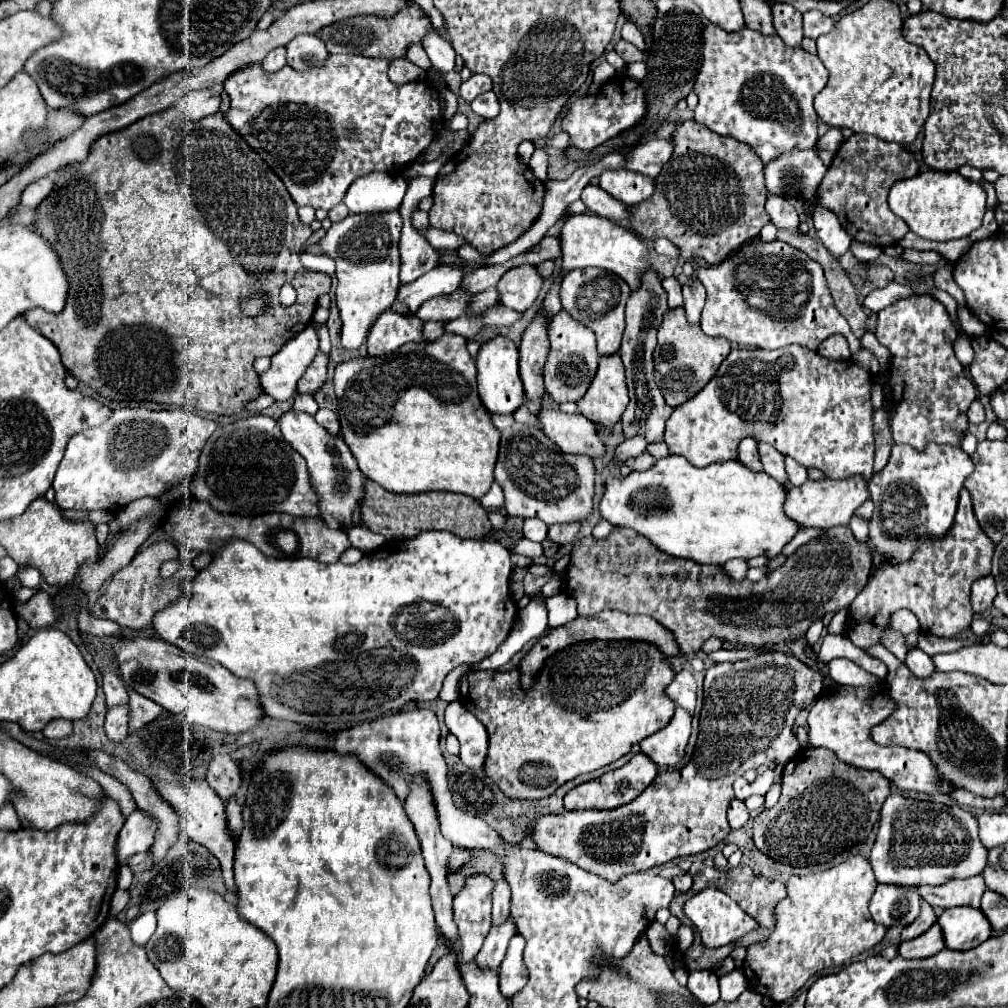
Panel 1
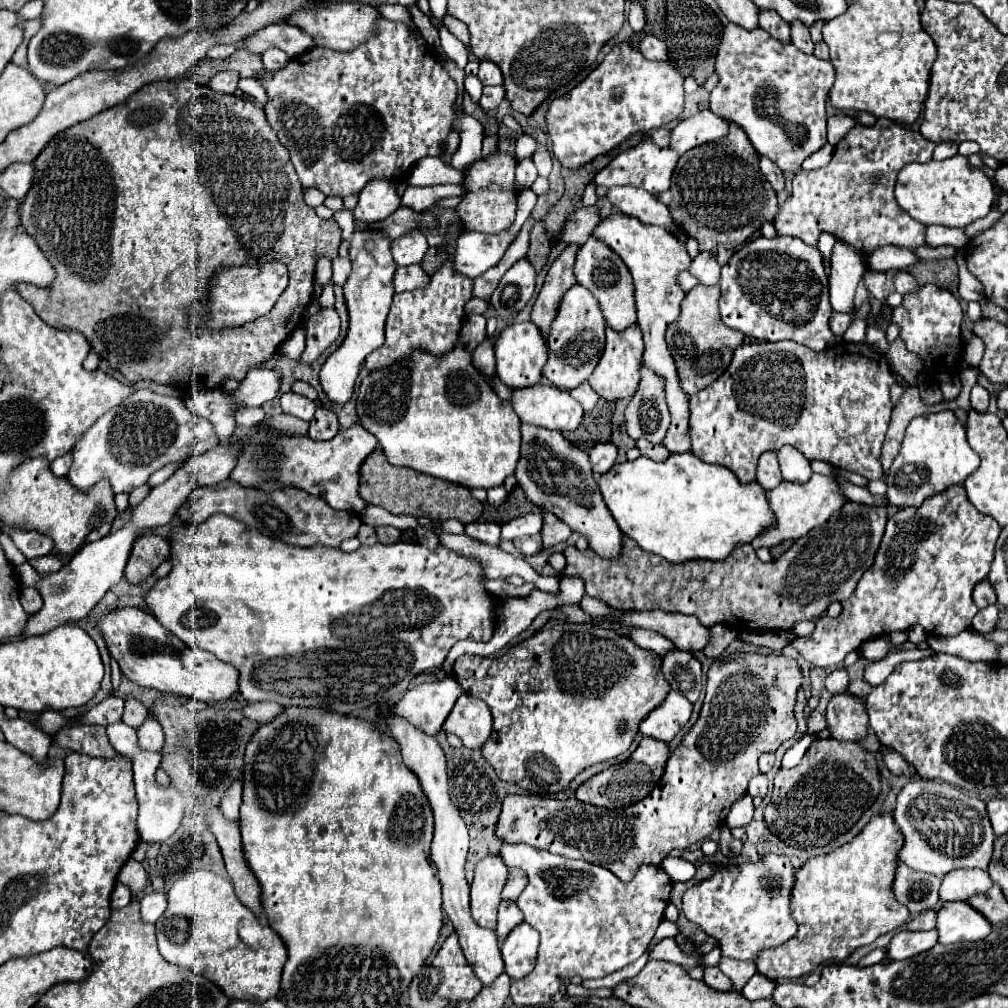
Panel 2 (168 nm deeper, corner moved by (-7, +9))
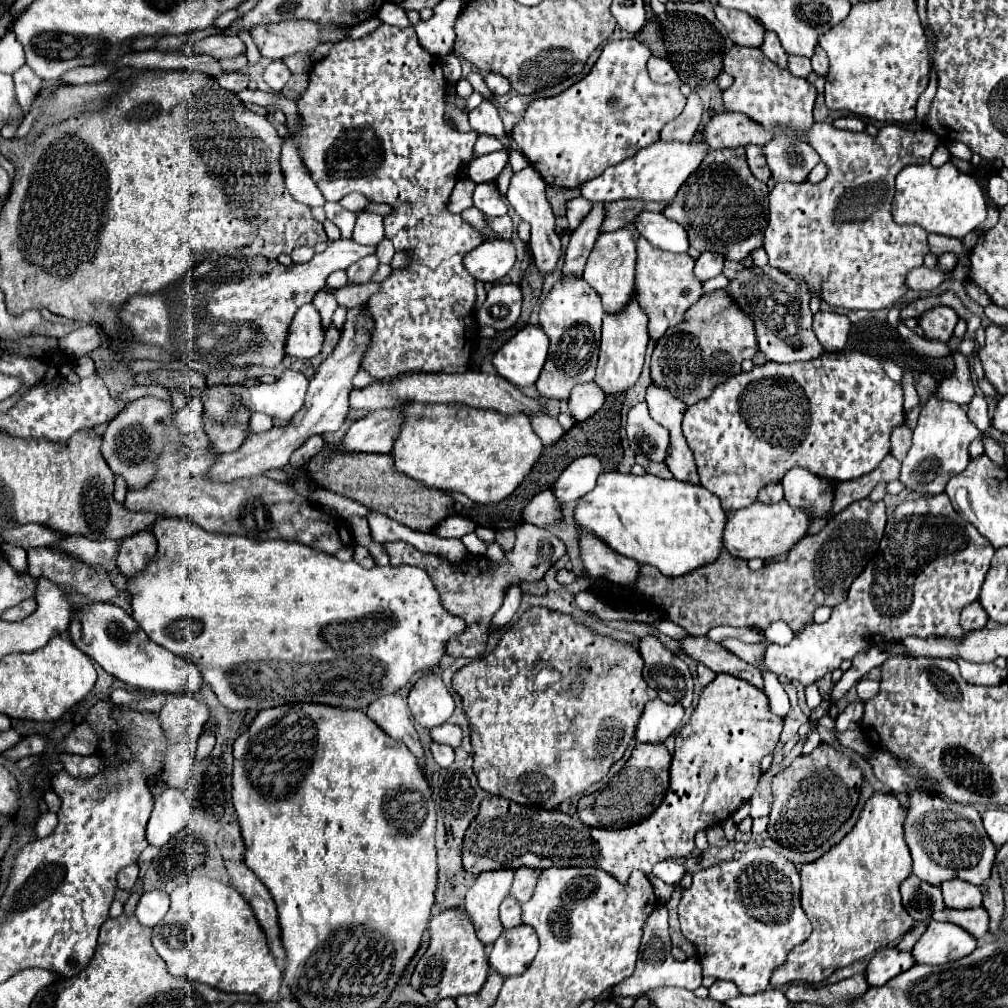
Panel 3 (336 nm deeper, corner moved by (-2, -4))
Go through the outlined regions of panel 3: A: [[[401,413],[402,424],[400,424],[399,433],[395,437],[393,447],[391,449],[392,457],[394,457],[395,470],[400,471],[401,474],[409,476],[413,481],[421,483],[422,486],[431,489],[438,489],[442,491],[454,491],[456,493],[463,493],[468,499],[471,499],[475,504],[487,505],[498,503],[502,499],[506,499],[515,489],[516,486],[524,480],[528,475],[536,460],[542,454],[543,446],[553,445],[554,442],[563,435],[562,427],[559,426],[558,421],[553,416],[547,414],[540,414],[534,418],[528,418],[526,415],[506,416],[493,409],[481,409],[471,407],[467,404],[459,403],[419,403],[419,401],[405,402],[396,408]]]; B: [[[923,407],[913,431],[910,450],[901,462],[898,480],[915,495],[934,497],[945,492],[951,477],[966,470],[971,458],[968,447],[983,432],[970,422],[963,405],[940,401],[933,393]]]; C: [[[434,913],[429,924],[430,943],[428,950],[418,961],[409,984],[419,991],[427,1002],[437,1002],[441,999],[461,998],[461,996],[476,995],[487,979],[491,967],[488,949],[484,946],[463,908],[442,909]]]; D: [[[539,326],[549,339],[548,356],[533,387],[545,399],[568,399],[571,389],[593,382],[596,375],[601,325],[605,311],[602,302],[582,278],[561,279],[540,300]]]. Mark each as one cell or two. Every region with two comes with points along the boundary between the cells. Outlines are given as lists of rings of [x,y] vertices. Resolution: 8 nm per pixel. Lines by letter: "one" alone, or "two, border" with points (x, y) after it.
A: two, border (531, 418), (530, 428), (543, 445)
B: one
C: one
D: one

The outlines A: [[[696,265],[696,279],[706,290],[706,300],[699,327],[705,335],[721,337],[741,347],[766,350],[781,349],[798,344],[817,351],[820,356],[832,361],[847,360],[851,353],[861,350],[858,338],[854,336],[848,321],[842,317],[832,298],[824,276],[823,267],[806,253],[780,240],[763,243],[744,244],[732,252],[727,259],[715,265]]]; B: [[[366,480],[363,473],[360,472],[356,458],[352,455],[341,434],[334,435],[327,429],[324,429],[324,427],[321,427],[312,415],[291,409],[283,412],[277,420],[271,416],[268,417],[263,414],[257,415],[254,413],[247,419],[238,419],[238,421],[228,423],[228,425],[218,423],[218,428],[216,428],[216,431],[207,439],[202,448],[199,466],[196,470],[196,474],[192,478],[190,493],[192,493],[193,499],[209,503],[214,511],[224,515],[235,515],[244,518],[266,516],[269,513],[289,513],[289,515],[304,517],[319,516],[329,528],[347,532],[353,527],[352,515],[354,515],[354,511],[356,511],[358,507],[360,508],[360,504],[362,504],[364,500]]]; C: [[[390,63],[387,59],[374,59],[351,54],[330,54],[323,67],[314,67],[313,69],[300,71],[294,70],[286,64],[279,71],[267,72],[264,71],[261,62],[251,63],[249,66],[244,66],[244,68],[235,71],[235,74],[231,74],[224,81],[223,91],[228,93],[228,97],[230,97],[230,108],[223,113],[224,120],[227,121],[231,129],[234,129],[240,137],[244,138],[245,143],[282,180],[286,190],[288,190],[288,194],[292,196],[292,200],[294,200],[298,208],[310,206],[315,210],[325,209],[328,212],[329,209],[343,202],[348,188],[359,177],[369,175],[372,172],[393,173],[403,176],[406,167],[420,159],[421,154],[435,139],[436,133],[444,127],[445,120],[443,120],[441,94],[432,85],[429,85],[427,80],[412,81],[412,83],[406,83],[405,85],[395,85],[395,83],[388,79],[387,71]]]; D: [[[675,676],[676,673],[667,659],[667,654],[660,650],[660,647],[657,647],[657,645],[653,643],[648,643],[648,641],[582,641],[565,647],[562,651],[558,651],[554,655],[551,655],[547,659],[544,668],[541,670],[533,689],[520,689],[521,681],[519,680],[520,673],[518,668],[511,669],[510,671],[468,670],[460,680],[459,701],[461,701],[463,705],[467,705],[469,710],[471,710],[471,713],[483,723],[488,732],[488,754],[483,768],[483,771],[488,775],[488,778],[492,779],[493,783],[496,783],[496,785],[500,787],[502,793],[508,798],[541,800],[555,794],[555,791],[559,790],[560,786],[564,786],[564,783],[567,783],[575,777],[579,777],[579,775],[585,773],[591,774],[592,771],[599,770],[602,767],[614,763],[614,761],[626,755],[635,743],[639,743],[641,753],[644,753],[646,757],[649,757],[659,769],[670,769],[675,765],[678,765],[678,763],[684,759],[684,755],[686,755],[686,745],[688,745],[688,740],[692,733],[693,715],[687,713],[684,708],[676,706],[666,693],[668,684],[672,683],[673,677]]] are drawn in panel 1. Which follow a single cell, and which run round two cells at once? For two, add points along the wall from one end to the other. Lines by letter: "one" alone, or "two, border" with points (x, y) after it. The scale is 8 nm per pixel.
A: two, border (817, 350), (818, 345), (827, 336), (839, 333), (847, 340), (851, 352)
B: two, border (277, 420), (276, 422), (283, 438), (306, 463), (309, 483), (316, 495), (319, 515)
C: one
D: two, border (677, 706), (672, 712), (671, 720), (662, 728), (644, 738), (639, 744)

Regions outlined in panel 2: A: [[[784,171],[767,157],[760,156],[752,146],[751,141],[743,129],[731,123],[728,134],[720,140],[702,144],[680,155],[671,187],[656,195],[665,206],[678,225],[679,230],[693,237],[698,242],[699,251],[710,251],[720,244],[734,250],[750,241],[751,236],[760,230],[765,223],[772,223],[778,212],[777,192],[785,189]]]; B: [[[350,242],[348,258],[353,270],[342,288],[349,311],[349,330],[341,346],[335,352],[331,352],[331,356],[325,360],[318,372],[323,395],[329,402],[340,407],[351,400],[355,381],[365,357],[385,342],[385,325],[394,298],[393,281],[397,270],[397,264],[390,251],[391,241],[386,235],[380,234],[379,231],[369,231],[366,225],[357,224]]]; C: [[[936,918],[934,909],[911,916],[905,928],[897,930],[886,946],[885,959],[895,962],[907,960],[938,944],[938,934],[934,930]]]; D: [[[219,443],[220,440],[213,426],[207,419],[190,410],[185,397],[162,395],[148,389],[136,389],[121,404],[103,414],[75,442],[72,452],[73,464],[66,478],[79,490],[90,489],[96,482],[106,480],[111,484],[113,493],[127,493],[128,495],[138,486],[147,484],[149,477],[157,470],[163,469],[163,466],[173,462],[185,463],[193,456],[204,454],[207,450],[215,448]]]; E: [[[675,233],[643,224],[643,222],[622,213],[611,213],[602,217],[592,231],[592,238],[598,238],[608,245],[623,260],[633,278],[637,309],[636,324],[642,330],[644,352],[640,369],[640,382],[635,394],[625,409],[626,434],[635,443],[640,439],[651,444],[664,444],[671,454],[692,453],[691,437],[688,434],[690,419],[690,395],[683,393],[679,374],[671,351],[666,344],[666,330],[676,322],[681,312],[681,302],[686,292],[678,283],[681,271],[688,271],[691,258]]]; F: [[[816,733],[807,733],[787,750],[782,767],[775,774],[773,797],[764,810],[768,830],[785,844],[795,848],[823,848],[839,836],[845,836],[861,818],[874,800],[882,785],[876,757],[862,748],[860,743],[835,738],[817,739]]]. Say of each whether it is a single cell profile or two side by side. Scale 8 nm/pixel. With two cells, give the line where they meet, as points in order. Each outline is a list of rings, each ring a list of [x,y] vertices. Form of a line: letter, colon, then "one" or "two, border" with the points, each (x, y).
A: two, border (760, 156), (758, 160), (760, 172), (776, 192)
B: one
C: two, border (904, 928), (910, 930), (933, 930)
D: one
E: two, border (643, 365), (657, 374), (663, 382), (664, 397), (669, 413), (669, 424), (662, 443)
F: two, border (816, 739), (794, 766), (782, 767)

